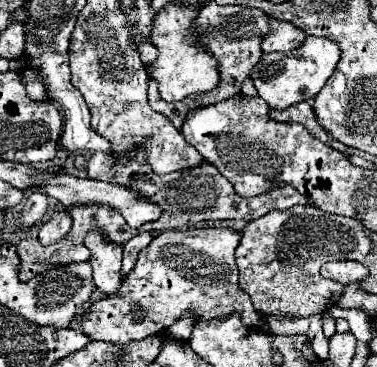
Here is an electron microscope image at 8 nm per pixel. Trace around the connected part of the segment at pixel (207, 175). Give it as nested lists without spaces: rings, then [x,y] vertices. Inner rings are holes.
[[[94,152],[88,160],[88,168],[86,168],[86,176],[88,178],[96,178],[96,180],[106,180],[112,184],[120,184],[120,186],[128,186],[132,190],[136,190],[138,194],[146,196],[148,200],[156,202],[158,206],[162,206],[164,210],[164,220],[170,222],[170,228],[180,228],[184,224],[190,222],[202,222],[202,220],[254,220],[264,216],[270,210],[286,210],[292,208],[296,204],[302,206],[310,206],[312,202],[302,196],[294,186],[284,184],[274,188],[274,192],[266,190],[254,198],[246,198],[236,194],[234,186],[220,174],[218,168],[214,168],[212,164],[202,164],[198,168],[188,168],[182,172],[172,172],[172,174],[164,174],[164,176],[154,176],[148,168],[148,164],[144,162],[142,152],[138,152],[136,158],[116,158],[110,156],[108,152]]]

